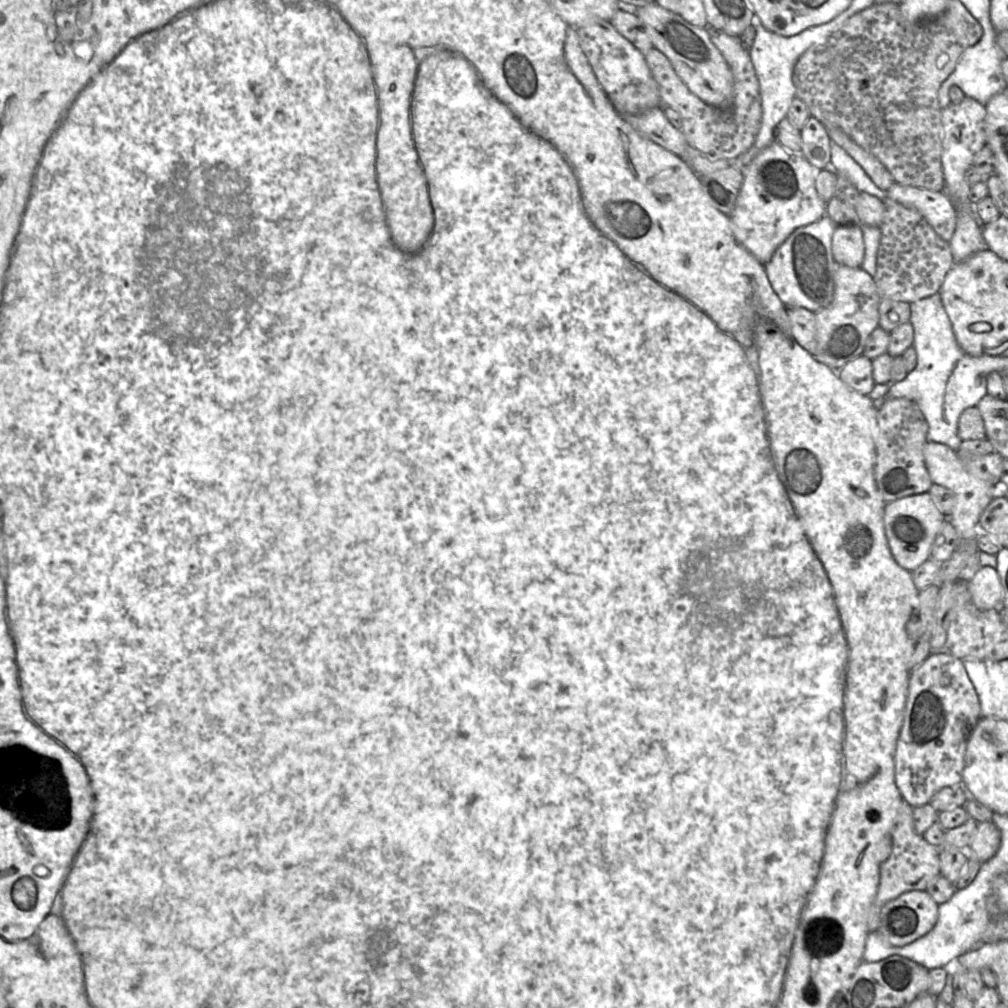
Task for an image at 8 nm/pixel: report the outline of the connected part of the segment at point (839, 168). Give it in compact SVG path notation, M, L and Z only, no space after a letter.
M831 140L831 169L845 176L859 192L884 200L886 192L878 188L863 168L838 144Z

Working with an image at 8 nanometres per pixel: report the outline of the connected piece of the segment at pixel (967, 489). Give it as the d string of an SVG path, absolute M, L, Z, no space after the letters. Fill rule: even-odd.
M927 442L923 454L931 481L950 489L955 495L954 508L946 518L950 521L961 540L977 539L977 536L981 533L979 531L979 520L982 512L998 492L1002 492L1005 497L1002 486L993 487L970 474L958 454L945 444Z

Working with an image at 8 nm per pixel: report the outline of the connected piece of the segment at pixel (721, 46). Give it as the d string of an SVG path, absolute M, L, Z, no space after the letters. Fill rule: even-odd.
M708 30L710 37L729 65L733 79L732 102L726 107L715 107L693 94L676 74L669 59L656 48L644 54L646 63L657 82L661 106L676 110L681 119L681 131L687 143L708 158L735 160L754 144L762 120L762 102L759 81L751 60L750 52L745 50L737 37L717 30Z

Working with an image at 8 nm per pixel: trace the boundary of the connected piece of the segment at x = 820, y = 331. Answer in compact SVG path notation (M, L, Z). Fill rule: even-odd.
M835 264L832 302L815 313L815 358L834 371L863 355L870 334L879 327L879 304L882 300L873 277L862 267L850 268Z

